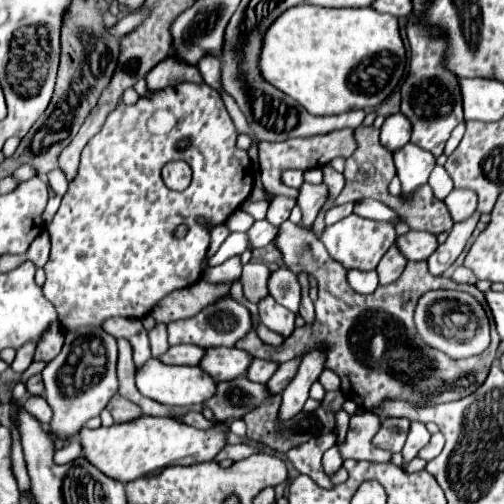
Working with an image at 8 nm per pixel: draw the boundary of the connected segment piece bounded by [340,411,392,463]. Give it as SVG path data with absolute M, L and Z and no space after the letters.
M364 411L350 419L350 429L344 445L340 445L340 453L344 459L366 459L374 463L392 463L392 453L384 449L376 449L370 445L370 439L380 429L380 417L372 411Z

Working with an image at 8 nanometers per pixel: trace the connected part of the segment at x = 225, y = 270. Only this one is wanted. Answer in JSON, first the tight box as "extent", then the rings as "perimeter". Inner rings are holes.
{"extent":[204,257,242,285],"perimeter":[[[232,257],[218,267],[208,267],[204,271],[204,279],[208,283],[228,283],[230,285],[240,277],[240,271],[242,271],[240,257]]]}

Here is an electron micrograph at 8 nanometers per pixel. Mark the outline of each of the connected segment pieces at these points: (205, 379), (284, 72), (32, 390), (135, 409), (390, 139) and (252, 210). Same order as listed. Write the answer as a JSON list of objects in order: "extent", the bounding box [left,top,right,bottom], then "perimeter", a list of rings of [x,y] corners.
[{"extent":[136,359,216,407],"perimeter":[[[148,359],[146,365],[136,371],[136,387],[144,397],[150,397],[158,403],[182,407],[204,405],[210,395],[216,395],[216,381],[206,371],[200,371],[200,367],[176,367],[160,363],[158,359]]]},{"extent":[260,3,406,115],"perimeter":[[[302,3],[280,15],[266,31],[260,53],[260,71],[268,83],[296,99],[312,115],[338,115],[350,109],[380,105],[406,73],[406,49],[400,37],[400,25],[394,15],[366,9],[326,9]]]},{"extent":[26,373,44,397],"perimeter":[[[38,373],[38,375],[32,375],[32,377],[26,381],[26,389],[28,389],[28,395],[34,395],[34,397],[40,397],[40,395],[44,393],[44,383],[42,383],[40,373]]]},{"extent":[106,395,142,423],"perimeter":[[[114,395],[110,401],[108,401],[108,407],[106,407],[114,421],[116,423],[124,423],[124,421],[130,421],[130,419],[136,419],[142,415],[142,409],[138,405],[134,405],[132,401],[120,397],[120,395]]]},{"extent":[380,113,412,151],"perimeter":[[[394,113],[390,117],[386,117],[382,129],[380,129],[380,143],[388,149],[388,151],[394,151],[402,145],[406,145],[410,141],[410,131],[412,131],[412,125],[408,121],[406,115],[402,113]]]},{"extent":[242,201,268,219],"perimeter":[[[246,201],[244,205],[242,205],[242,209],[246,211],[246,213],[250,213],[254,219],[264,219],[266,217],[266,209],[268,209],[268,201]]]}]

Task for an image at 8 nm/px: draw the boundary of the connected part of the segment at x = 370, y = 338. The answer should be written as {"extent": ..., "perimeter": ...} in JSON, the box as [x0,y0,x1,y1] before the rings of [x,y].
{"extent":[236,221,500,409],"perimeter":[[[286,221],[278,227],[274,245],[280,249],[282,261],[288,269],[292,269],[294,273],[308,271],[318,279],[318,298],[314,302],[316,320],[311,325],[296,328],[279,347],[274,348],[266,345],[256,335],[258,319],[252,315],[252,331],[246,335],[246,339],[240,339],[240,343],[236,343],[238,349],[244,349],[254,357],[282,364],[299,356],[304,357],[316,345],[326,343],[326,367],[342,379],[344,397],[352,399],[360,409],[376,409],[386,401],[436,405],[462,399],[474,393],[484,383],[500,341],[492,341],[490,349],[486,349],[482,355],[468,359],[450,359],[444,353],[424,345],[416,335],[412,321],[416,301],[426,291],[464,289],[468,293],[476,293],[476,285],[458,285],[452,283],[450,277],[442,275],[434,277],[430,275],[426,261],[408,261],[400,279],[390,285],[378,287],[370,295],[360,295],[348,285],[344,265],[336,263],[336,259],[328,255],[326,247],[312,231],[304,231],[304,227]]]}

